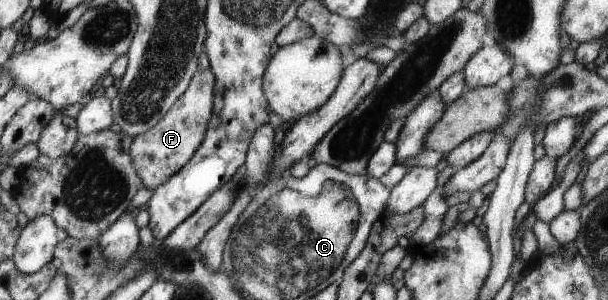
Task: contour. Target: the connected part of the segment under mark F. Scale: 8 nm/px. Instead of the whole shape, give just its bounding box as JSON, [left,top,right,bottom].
[129,67,214,188]

